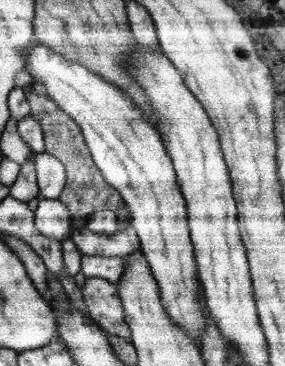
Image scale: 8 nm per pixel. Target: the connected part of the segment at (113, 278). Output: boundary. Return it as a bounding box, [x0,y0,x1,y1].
[81,255,127,285]

